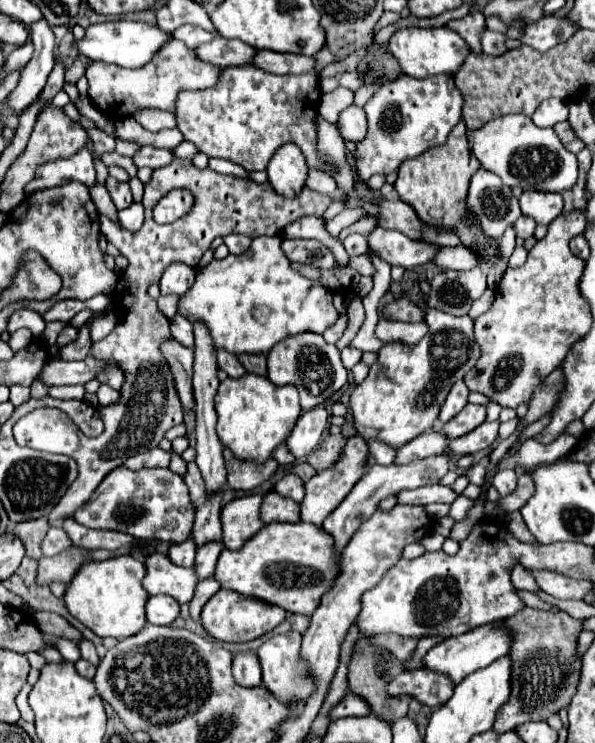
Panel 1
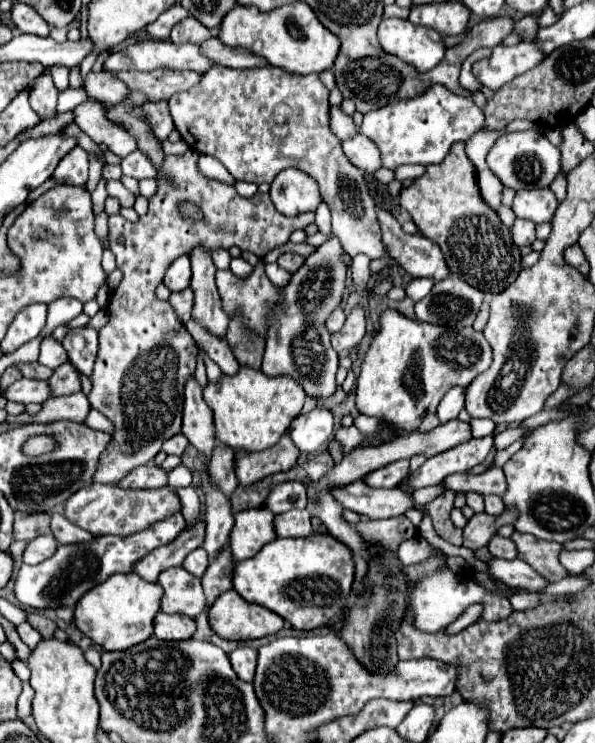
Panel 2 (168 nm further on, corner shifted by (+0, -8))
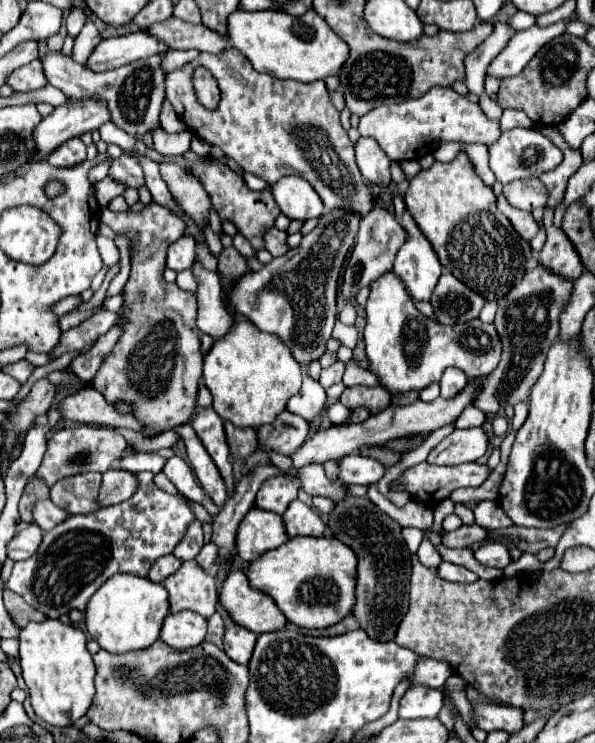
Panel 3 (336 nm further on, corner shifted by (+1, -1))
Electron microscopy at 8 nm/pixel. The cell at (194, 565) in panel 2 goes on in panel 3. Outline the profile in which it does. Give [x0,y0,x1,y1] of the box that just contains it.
[196,543,218,575]

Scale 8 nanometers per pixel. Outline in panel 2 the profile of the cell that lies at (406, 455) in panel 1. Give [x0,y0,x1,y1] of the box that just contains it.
[365,460,409,488]

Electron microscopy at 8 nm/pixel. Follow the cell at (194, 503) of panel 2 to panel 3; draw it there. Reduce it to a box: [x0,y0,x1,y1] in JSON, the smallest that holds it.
[174,521,204,563]

